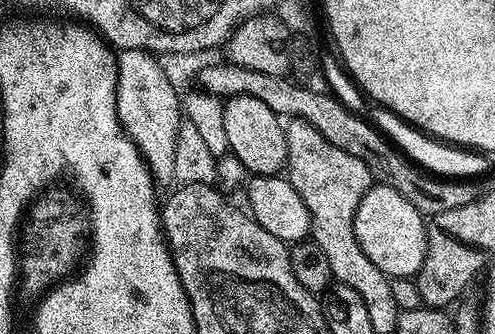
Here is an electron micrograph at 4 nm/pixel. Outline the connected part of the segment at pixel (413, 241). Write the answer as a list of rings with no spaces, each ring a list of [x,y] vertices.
[[[371,184],[369,191],[356,207],[354,234],[368,259],[380,267],[387,277],[414,277],[420,271],[426,254],[427,218],[400,191],[391,185]]]

